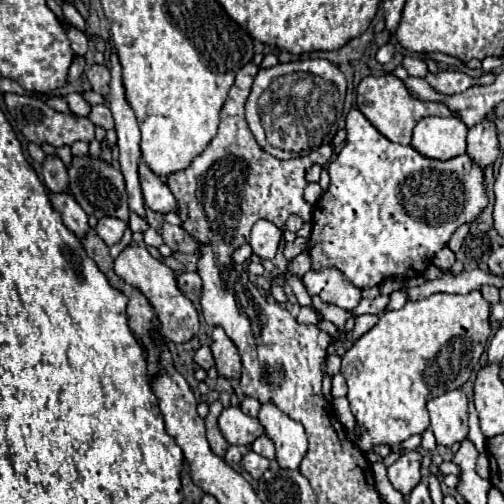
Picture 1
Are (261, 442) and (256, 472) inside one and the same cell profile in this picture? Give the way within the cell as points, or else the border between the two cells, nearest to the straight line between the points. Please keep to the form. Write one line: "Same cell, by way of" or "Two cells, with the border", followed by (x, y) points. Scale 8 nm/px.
Two cells, with the border (251, 450), (255, 451), (256, 453), (259, 453), (261, 456), (266, 457), (266, 459), (269, 459), (273, 464)

